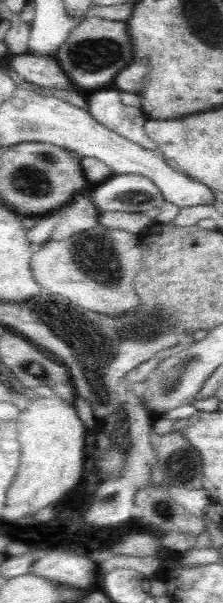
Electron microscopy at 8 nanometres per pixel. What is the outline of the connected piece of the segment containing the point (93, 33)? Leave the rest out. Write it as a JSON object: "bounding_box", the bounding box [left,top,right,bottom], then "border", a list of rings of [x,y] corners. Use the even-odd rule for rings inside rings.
{"bounding_box":[55,16,133,90],"border":[[[93,16],[81,20],[55,54],[78,90],[110,87],[117,73],[133,62],[133,56],[127,21],[110,21]]]}

